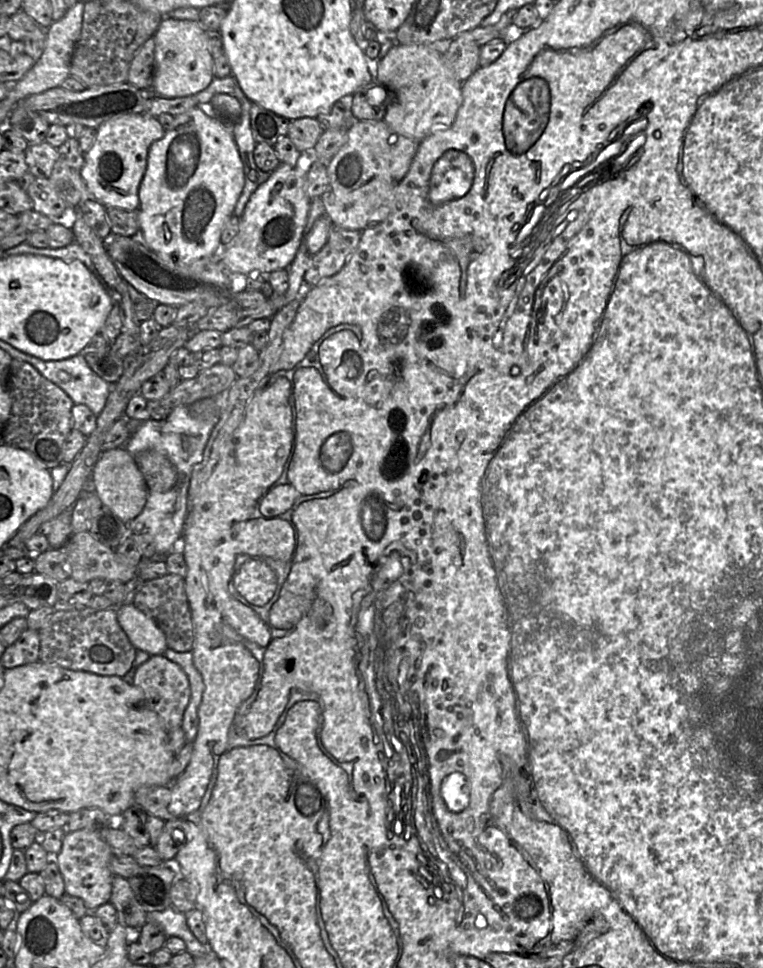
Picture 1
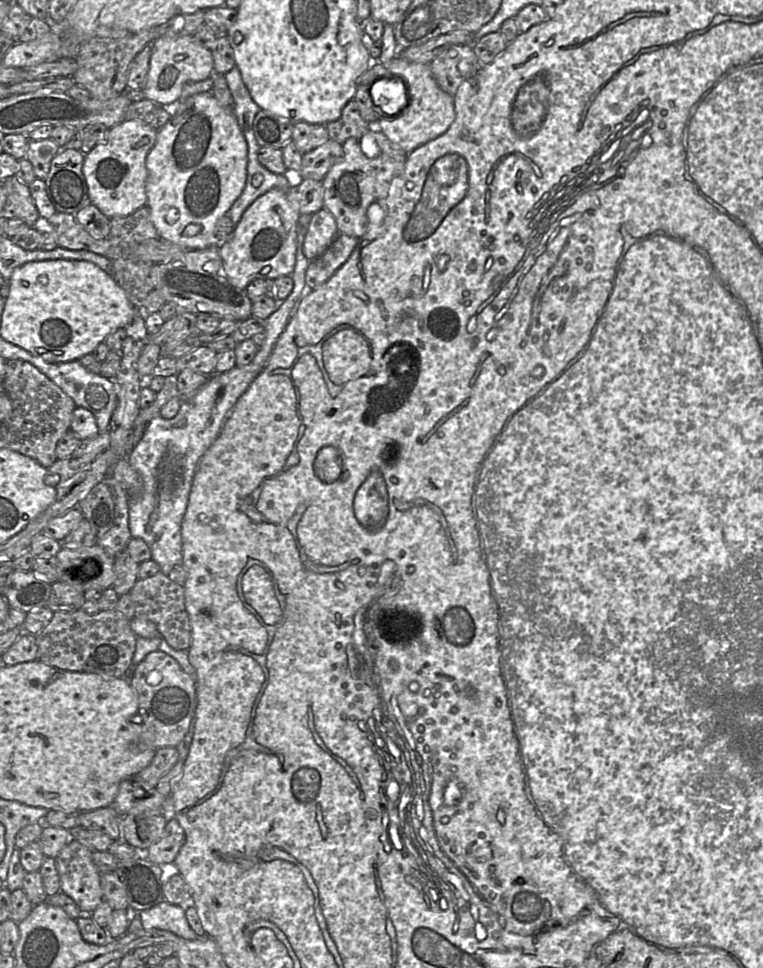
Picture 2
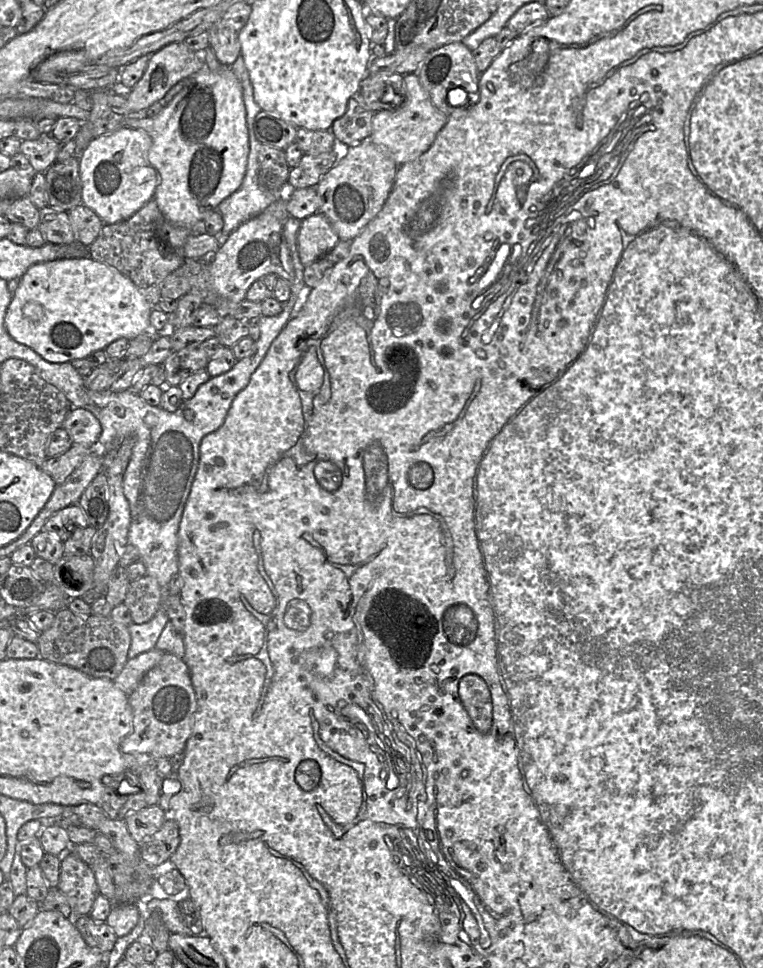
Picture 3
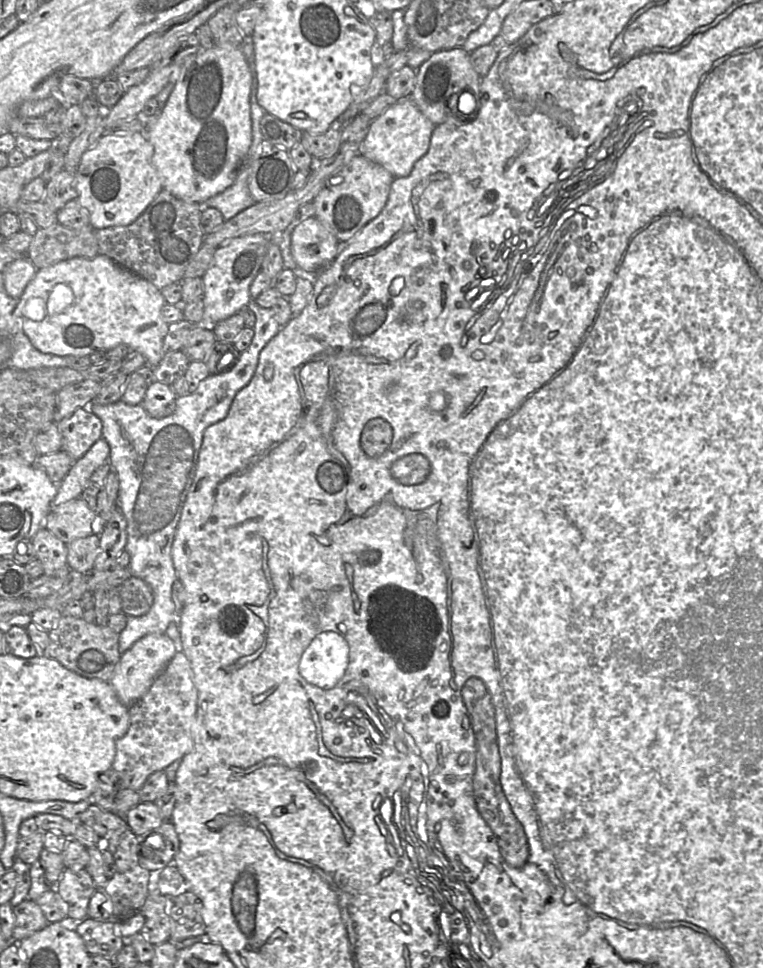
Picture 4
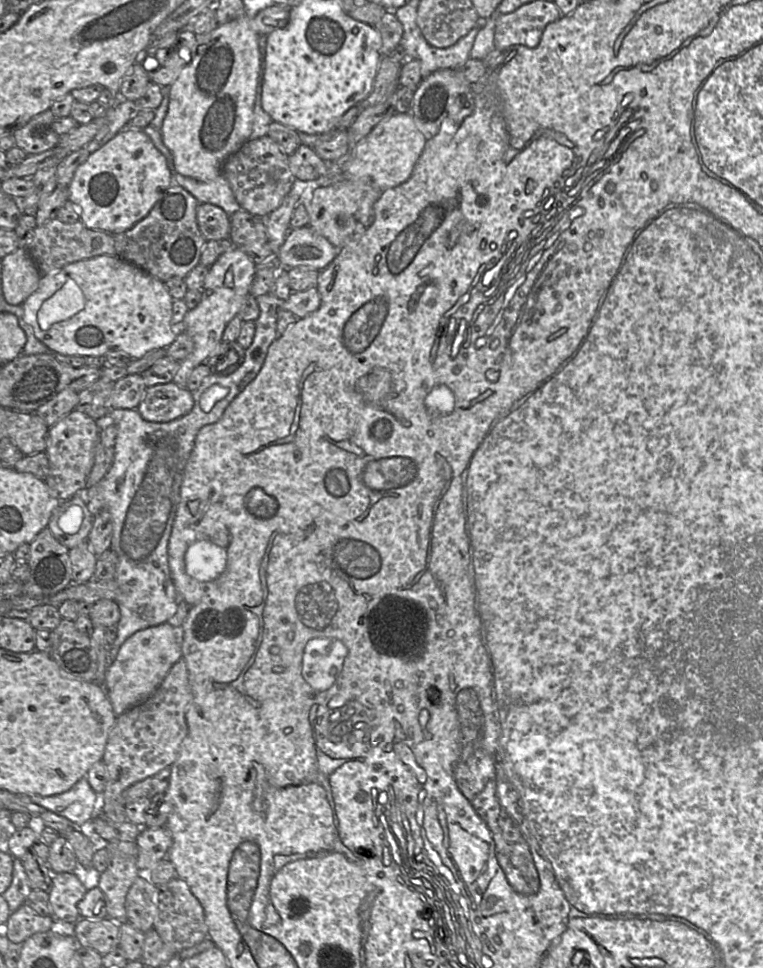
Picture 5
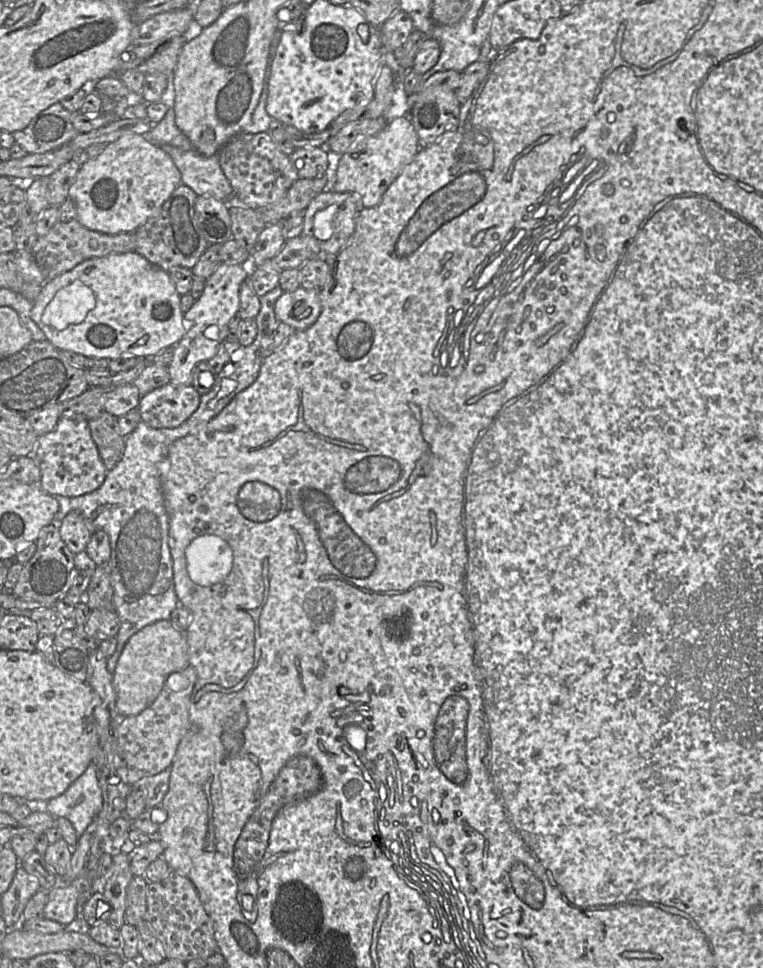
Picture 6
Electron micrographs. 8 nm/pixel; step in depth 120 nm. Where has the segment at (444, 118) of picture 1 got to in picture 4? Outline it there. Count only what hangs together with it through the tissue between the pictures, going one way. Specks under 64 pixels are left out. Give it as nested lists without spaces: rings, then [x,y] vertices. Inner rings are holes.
[[[411,98],[397,100],[371,122],[360,153],[387,169],[395,178],[406,177],[415,163],[427,153],[434,128],[435,125],[422,114]]]

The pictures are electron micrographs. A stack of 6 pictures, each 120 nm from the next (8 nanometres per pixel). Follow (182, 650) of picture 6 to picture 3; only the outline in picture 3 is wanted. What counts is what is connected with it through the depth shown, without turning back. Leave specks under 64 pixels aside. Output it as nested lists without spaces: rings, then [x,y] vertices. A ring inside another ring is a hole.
[[[153,648],[127,660],[120,674],[113,680],[128,696],[137,688],[144,675],[161,660],[164,652]]]

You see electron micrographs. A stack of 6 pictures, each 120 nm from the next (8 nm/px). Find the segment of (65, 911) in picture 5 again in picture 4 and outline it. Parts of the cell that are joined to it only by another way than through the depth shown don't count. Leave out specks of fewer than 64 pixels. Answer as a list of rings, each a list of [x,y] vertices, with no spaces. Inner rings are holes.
[[[65,868],[55,888],[67,904],[67,919],[71,924],[88,916],[88,905],[97,888],[86,868]]]

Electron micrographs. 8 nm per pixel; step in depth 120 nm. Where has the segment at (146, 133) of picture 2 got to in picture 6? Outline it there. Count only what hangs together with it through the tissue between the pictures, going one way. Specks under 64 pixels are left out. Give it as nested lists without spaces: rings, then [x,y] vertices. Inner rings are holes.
[[[127,134],[84,163],[68,191],[76,206],[76,220],[89,230],[104,234],[134,233],[182,184],[170,156],[143,135]]]

